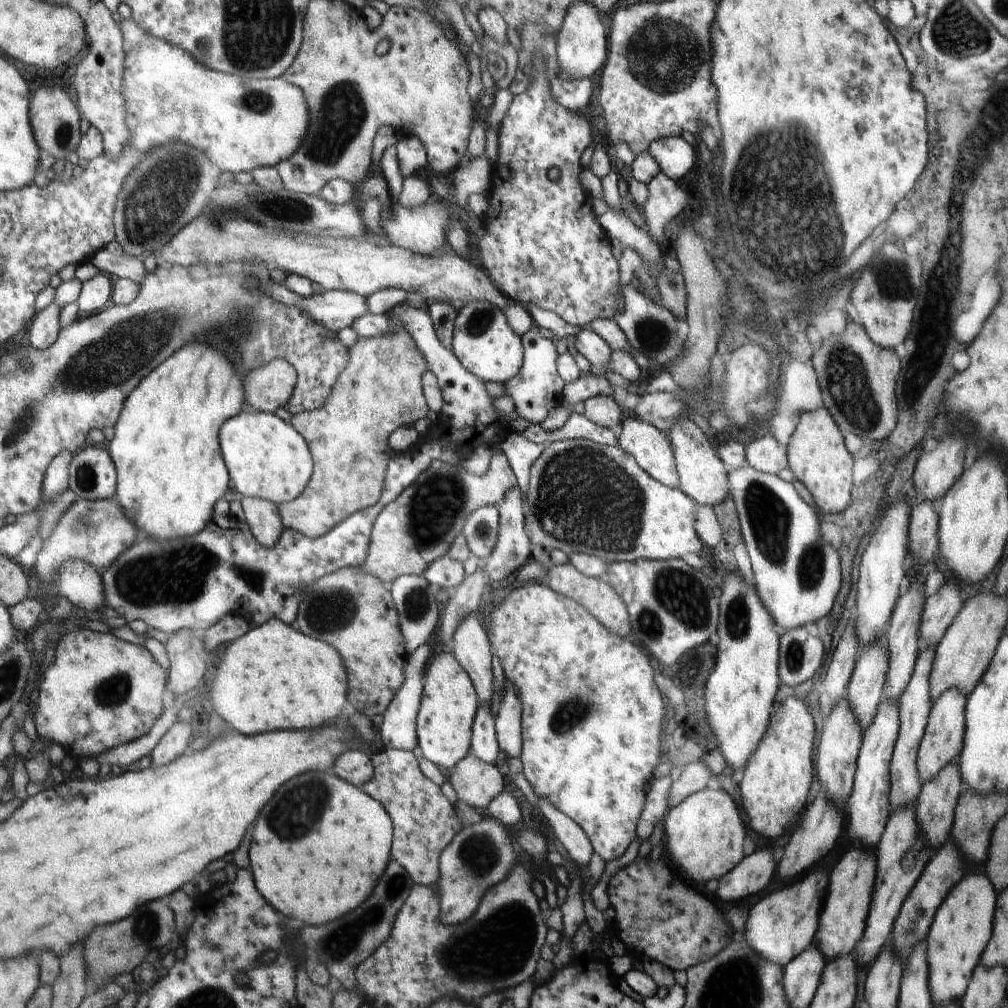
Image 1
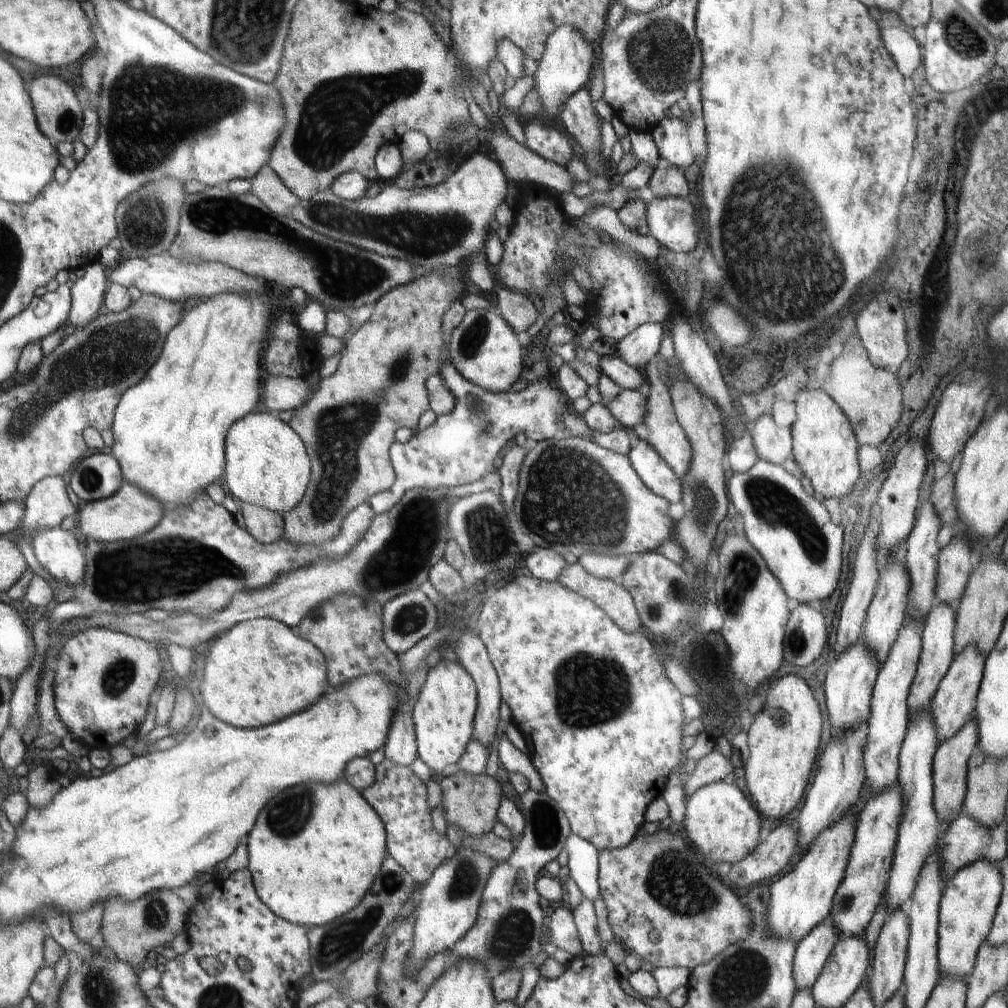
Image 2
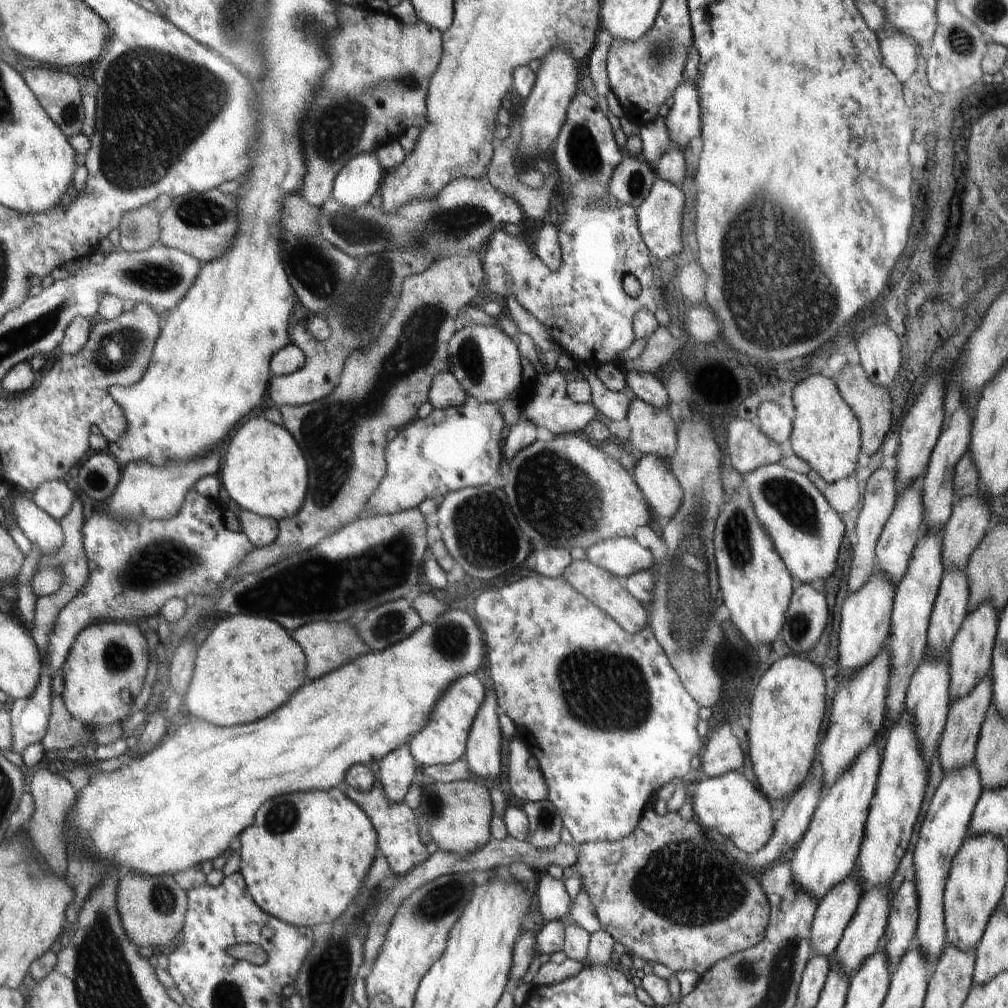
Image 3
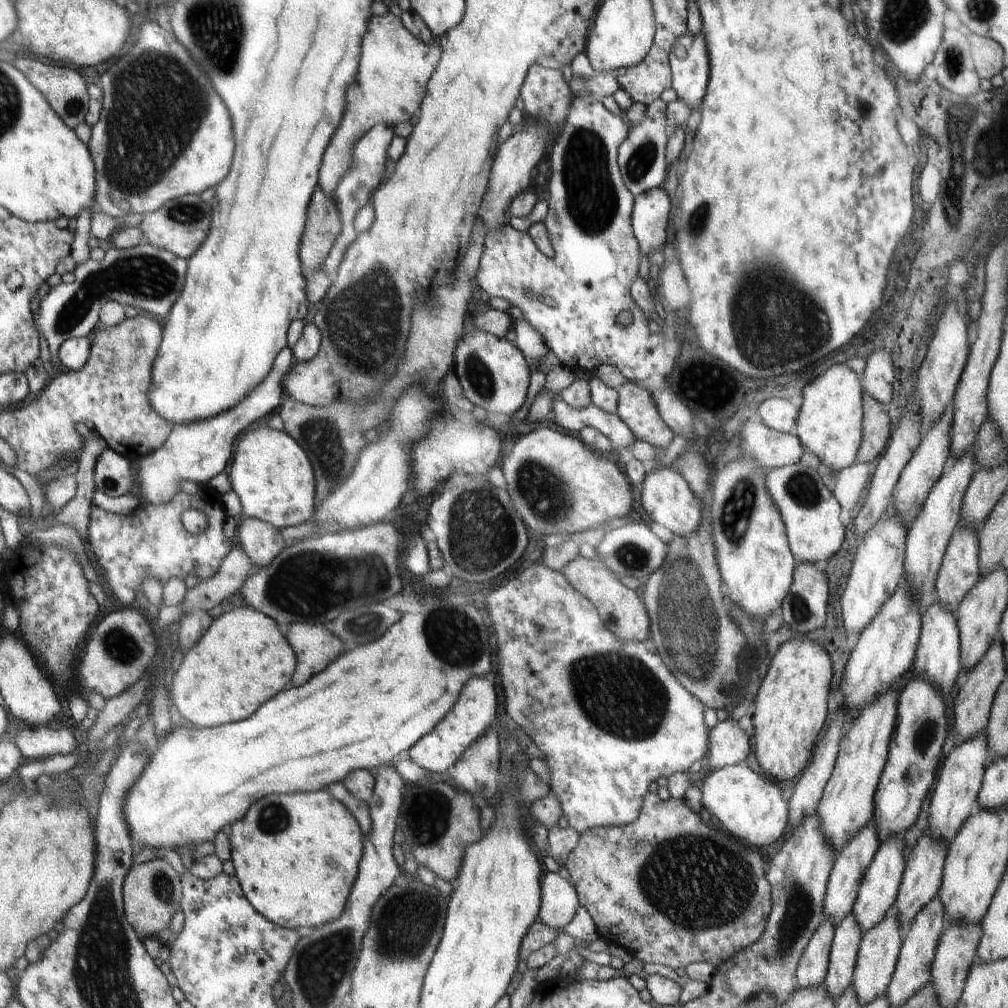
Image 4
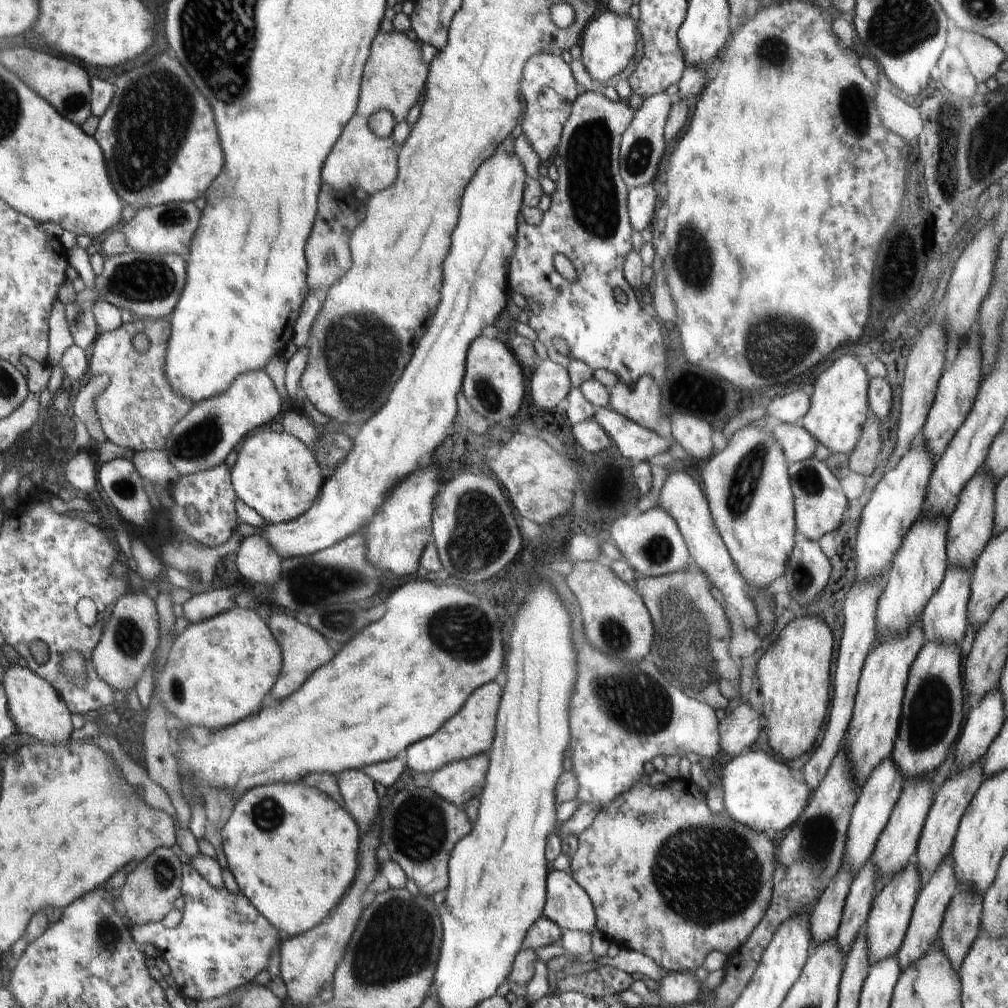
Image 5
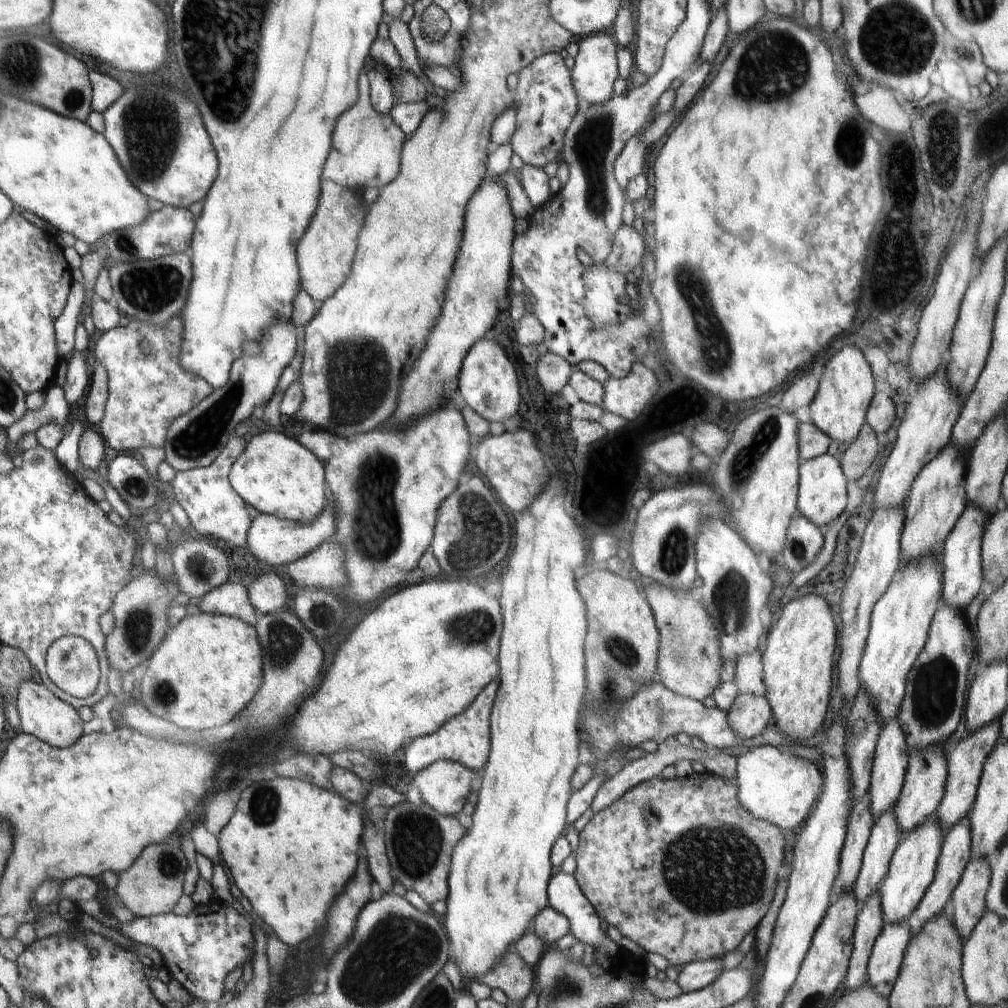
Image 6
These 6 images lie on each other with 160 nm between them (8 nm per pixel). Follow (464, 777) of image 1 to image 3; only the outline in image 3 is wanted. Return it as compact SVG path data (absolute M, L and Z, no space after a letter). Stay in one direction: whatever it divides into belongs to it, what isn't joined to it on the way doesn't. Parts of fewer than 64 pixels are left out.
M474 779L451 783L428 781L421 788L422 799L417 811L424 816L430 836L440 849L464 856L490 841L492 802L486 786Z

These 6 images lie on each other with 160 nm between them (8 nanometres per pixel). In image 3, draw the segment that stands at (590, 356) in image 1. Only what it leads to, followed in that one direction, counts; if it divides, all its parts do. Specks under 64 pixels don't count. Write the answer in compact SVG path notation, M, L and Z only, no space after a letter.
M624 370L628 388L644 402L659 409L666 409L669 401L666 387L653 373Z

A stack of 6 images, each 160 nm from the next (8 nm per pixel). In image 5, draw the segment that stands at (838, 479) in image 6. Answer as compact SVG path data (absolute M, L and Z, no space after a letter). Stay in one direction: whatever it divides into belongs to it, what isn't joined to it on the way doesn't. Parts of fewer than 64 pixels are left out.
M814 457L790 463L787 471L791 481L791 491L795 495L795 525L798 534L808 540L818 542L826 534L836 532L842 522L848 501L846 492L842 492L838 480L832 476L824 461L818 462Z

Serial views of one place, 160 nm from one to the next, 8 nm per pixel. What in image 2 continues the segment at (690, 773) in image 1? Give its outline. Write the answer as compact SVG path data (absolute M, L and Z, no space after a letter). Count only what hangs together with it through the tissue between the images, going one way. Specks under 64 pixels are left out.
M714 749L710 754L697 760L692 774L683 786L684 798L692 796L702 786L718 781L732 781L732 763Z

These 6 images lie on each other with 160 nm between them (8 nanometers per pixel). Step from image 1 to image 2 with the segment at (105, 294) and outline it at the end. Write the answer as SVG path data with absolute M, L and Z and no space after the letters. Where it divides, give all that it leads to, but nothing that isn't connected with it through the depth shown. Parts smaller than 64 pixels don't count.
M100 262L86 265L84 275L71 280L69 287L74 300L71 302L70 330L83 327L104 309L109 283Z

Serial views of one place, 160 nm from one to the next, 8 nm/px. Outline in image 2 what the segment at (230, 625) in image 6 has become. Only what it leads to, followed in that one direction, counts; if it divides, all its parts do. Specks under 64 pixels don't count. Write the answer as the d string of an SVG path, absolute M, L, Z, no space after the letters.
M264 617L239 622L222 633L210 650L204 650L206 664L202 681L193 684L197 700L206 704L207 709L222 722L240 728L266 726L304 710L306 704L312 706L324 694L326 664L322 652L298 636L295 629L276 619Z

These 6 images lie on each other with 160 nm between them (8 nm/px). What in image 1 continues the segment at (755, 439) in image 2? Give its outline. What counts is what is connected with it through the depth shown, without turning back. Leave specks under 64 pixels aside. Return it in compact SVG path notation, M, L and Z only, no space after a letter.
M770 433L751 442L745 451L746 464L763 473L777 475L788 464L787 452Z

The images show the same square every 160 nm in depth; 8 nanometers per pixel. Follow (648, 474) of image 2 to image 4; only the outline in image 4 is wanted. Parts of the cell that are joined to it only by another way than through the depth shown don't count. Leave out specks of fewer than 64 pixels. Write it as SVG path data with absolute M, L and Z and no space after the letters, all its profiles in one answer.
M671 467L648 473L642 481L639 496L642 512L648 514L654 522L668 528L676 536L689 537L699 529L703 521L701 503L695 492L688 486L687 479Z

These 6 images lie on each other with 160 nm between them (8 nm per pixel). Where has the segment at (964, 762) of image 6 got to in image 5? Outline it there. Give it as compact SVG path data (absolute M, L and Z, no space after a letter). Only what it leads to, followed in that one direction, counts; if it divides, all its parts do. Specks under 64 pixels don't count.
M978 762L963 771L958 769L938 788L934 803L929 808L924 821L915 854L915 867L919 874L921 886L926 886L930 877L940 868L941 863L949 856L962 815L966 812L970 801L983 783L982 762Z

